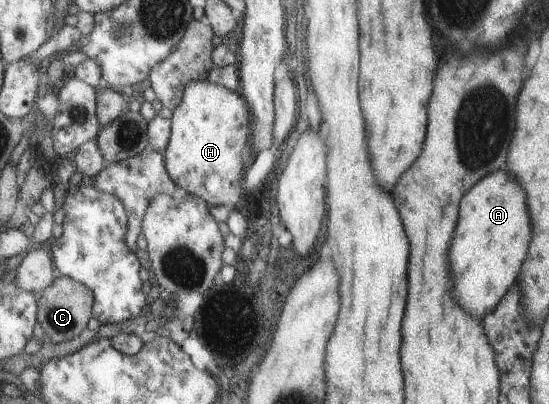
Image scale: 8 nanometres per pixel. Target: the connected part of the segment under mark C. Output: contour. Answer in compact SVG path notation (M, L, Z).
M62 275L41 292L39 301L40 325L54 343L70 341L84 331L88 321L93 317L94 302L95 297L89 287L69 276Z

